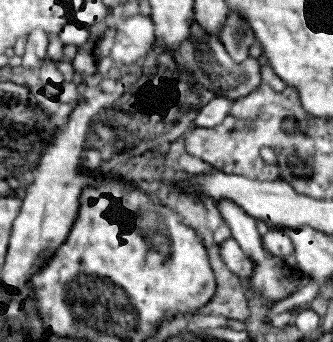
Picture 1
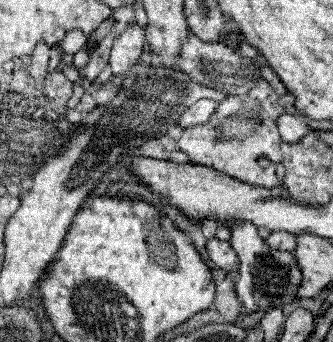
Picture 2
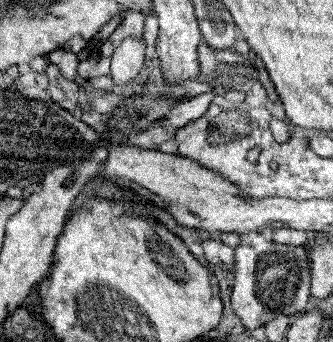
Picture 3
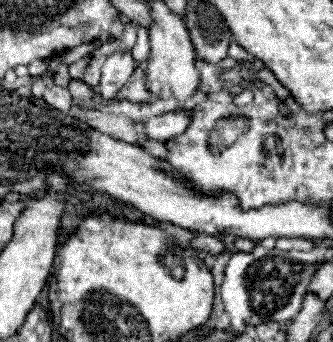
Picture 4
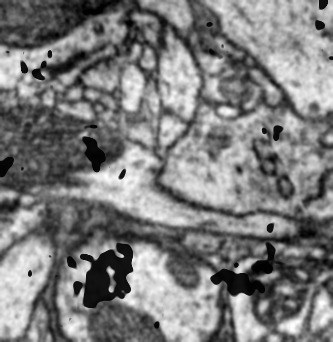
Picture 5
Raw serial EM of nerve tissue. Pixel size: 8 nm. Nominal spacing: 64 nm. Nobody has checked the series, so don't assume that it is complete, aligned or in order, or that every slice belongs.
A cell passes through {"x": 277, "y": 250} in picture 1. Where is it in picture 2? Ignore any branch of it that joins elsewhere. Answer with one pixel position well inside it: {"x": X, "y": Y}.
{"x": 281, "y": 242}

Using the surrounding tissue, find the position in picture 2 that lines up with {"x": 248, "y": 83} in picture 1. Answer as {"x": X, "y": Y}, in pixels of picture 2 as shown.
{"x": 246, "y": 79}

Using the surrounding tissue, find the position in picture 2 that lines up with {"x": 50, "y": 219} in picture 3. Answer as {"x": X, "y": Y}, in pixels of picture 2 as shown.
{"x": 51, "y": 220}

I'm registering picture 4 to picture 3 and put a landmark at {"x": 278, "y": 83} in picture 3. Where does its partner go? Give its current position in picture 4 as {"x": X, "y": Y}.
{"x": 284, "y": 74}

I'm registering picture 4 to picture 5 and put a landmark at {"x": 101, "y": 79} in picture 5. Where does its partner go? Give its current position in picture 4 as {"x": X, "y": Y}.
{"x": 86, "y": 72}

